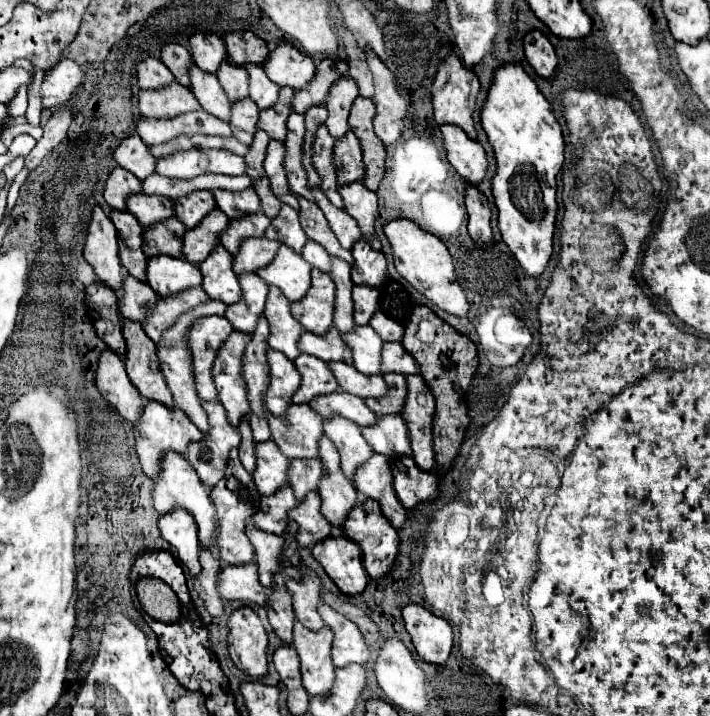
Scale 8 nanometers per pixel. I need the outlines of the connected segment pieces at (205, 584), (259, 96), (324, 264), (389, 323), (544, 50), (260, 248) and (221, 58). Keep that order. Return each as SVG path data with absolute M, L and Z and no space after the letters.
M201 549L199 561L201 561L203 571L195 579L195 591L205 601L207 611L213 617L221 617L223 615L223 599L219 595L219 581L217 581L219 561L211 553L207 553L207 549Z
M249 65L247 67L247 73L251 77L251 85L249 85L251 99L259 105L259 109L273 107L277 103L277 99L279 99L279 89L281 87L275 85L267 77L267 73L263 71L263 67L259 67L259 65Z
M307 241L307 247L303 247L303 259L309 261L313 267L317 267L323 273L331 271L331 255L315 241Z
M377 311L377 313L371 317L369 325L381 335L383 341L397 341L397 343L403 341L405 327L403 327L399 321L387 317L383 311Z
M531 31L523 39L523 47L525 47L527 61L535 69L535 73L539 77L553 79L559 61L557 61L557 53L553 45L549 43L549 39L541 31Z
M251 237L251 241L245 241L243 249L239 249L239 257L233 257L235 273L237 275L257 273L259 269L267 267L275 259L279 247L281 247L279 241Z
M193 35L189 39L191 43L191 55L199 69L205 73L217 73L221 63L227 61L227 47L225 41L217 35Z

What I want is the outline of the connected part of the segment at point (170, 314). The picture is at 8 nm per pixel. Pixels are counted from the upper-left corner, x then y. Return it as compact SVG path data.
M187 289L187 293L177 293L175 297L159 299L159 309L151 313L151 321L147 321L145 325L145 333L151 337L153 343L159 343L161 335L177 321L179 315L207 301L209 295L203 289Z

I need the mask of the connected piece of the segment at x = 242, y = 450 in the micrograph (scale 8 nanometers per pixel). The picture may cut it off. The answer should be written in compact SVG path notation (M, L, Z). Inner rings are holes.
M243 419L241 425L239 425L239 431L241 431L241 447L239 447L239 459L243 463L243 467L253 473L255 471L255 441L253 441L253 433L251 433L251 427L249 427L249 421Z

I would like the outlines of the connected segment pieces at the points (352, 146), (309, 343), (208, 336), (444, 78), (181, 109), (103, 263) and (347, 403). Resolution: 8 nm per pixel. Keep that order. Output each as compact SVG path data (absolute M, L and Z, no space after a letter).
M353 131L347 133L347 137L343 137L343 141L335 143L335 167L337 167L337 179L339 179L341 187L363 181L363 177L365 177L363 151L361 151L361 143Z
M333 327L329 329L329 333L325 333L323 337L305 331L303 337L299 339L299 351L313 355L325 363L331 361L343 361L347 365L353 365L353 355L351 349L345 345L341 333Z
M203 317L203 321L197 321L195 327L191 327L189 345L195 361L195 383L203 401L219 401L213 383L213 361L217 359L217 351L221 349L223 341L227 341L231 331L233 327L225 317Z
M449 55L437 73L437 79L433 83L433 109L435 109L435 121L439 125L457 125L461 127L473 141L477 139L477 129L473 121L473 111L475 111L475 101L479 95L479 79L475 73L459 61L457 55Z
M179 83L169 85L161 91L157 89L139 93L139 111L149 119L173 119L177 115L199 109L203 107L199 105L199 101L195 101L195 95L189 89L183 89L183 85Z
M101 207L93 209L83 255L93 265L95 273L103 285L111 287L113 291L123 289L125 269L119 259L117 229L111 223L111 219L103 213Z
M333 393L333 397L317 397L311 403L311 409L319 411L319 415L325 419L333 417L345 417L361 427L375 425L375 415L365 405L365 401L351 393Z

